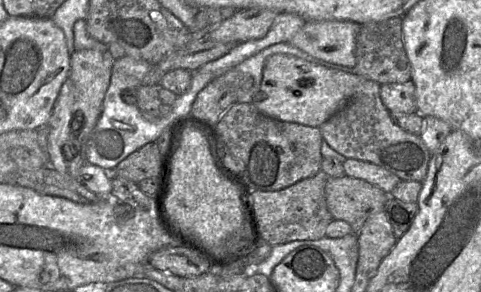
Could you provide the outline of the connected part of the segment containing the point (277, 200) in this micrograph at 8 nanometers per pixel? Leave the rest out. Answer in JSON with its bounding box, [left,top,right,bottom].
[251,171,333,246]

